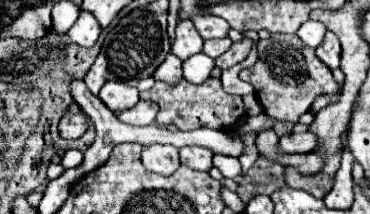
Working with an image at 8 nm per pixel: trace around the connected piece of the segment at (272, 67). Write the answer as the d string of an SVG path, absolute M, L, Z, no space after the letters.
M271 35L267 39L261 39L257 43L257 53L257 63L249 69L243 69L239 77L255 87L255 95L263 111L277 121L297 123L299 117L311 109L315 97L333 93L337 89L331 69L327 69L323 61L317 59L315 51L303 45L297 35Z

